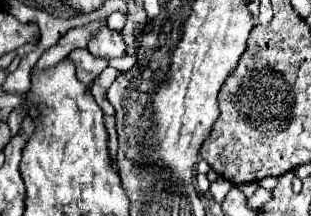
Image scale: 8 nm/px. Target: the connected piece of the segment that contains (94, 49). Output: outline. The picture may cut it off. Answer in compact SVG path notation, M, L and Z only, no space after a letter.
M103 28L91 42L89 42L89 52L93 56L99 56L99 58L119 58L125 54L125 42L121 38L119 32L111 32L109 28Z

